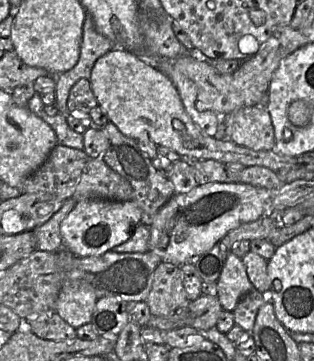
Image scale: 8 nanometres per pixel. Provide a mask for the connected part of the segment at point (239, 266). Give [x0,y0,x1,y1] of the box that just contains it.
[216,253,254,311]

